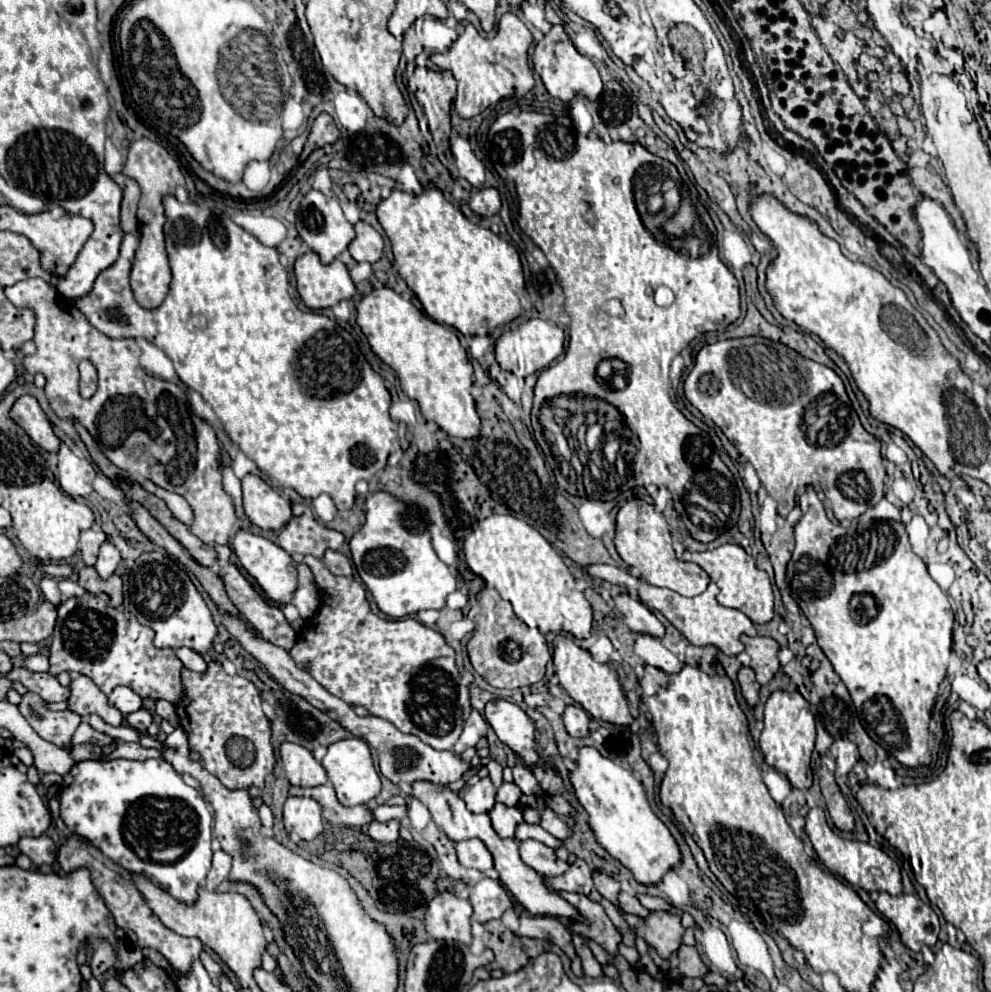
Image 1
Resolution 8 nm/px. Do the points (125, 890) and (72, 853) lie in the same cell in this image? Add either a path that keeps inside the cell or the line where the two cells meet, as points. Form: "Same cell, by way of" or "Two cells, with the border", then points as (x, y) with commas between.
Same cell, by way of (101, 867)

